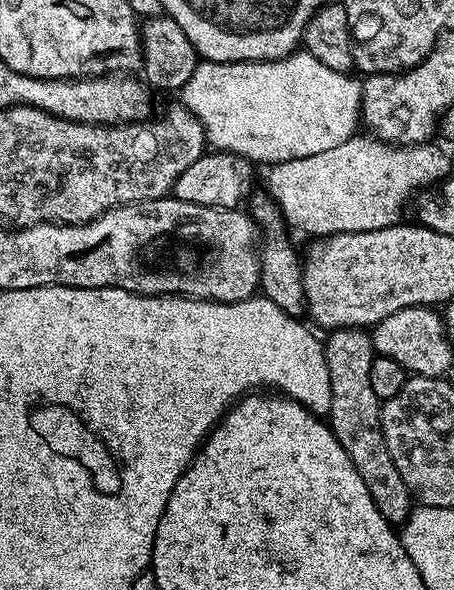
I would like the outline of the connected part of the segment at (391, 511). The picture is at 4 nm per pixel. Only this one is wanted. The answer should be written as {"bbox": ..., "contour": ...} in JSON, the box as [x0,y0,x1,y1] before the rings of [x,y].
{"bbox":[323,328,413,526],"contour":[[[337,328],[328,336],[331,337],[326,337],[323,349],[325,362],[329,366],[329,386],[333,390],[329,427],[337,442],[341,442],[345,454],[349,454],[357,474],[361,474],[361,482],[365,482],[365,490],[369,490],[373,506],[377,506],[388,524],[401,526],[413,511],[413,497],[383,437],[379,417],[381,401],[377,394],[373,394],[373,386],[369,382],[369,366],[373,366],[377,355],[370,331],[362,328]]]}

